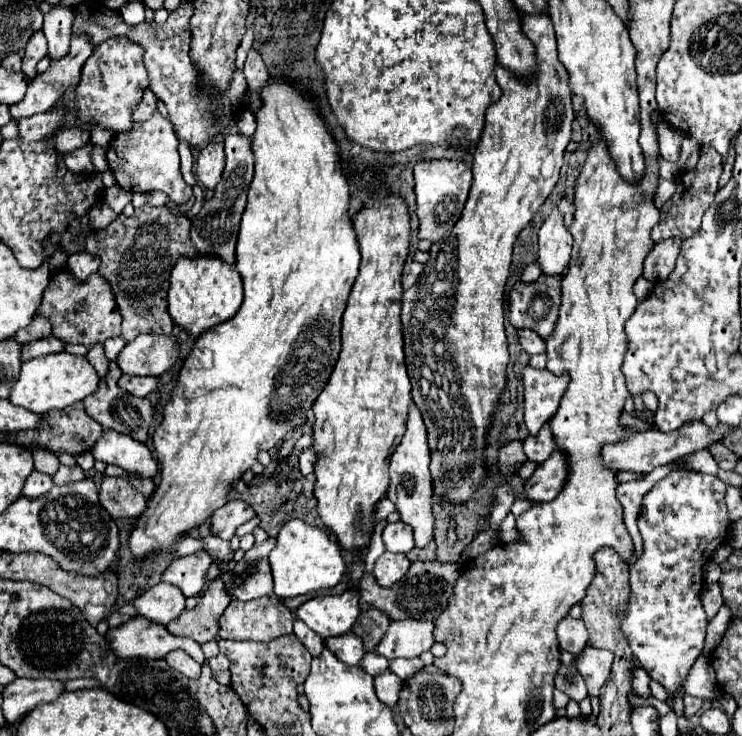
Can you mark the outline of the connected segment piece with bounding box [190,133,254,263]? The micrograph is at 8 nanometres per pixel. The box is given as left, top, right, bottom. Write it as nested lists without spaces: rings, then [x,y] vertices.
[[[242,133],[226,135],[224,151],[226,151],[226,169],[224,169],[222,181],[216,185],[214,197],[208,199],[200,209],[200,213],[194,217],[190,239],[196,245],[198,253],[214,255],[224,259],[226,263],[234,263],[238,225],[246,207],[246,193],[254,175],[254,151],[252,151],[252,141]]]

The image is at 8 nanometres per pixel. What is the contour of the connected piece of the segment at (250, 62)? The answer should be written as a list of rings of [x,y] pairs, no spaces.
[[[248,51],[248,59],[244,63],[244,75],[246,75],[246,81],[248,81],[250,93],[258,95],[268,81],[268,71],[266,71],[266,65],[264,65],[260,53]]]

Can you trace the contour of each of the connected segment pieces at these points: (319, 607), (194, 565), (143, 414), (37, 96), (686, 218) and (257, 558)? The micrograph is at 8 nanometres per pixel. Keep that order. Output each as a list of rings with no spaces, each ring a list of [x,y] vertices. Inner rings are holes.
[[[363,554],[357,555],[350,567],[352,581],[342,595],[320,595],[296,611],[298,617],[320,637],[336,637],[348,633],[354,625],[360,609],[358,609],[358,581],[364,575]]]
[[[196,551],[194,555],[174,559],[164,571],[162,581],[176,585],[184,593],[184,597],[198,595],[204,589],[204,577],[212,563],[214,559],[206,551]]]
[[[110,363],[108,375],[100,379],[98,389],[84,399],[86,413],[94,421],[98,421],[104,429],[114,429],[114,431],[126,433],[126,435],[130,435],[130,437],[134,437],[134,439],[138,439],[138,441],[144,443],[148,439],[148,433],[150,433],[150,427],[152,427],[152,407],[150,407],[150,401],[134,397],[128,391],[122,391],[118,387],[120,375],[122,375],[120,367],[116,363]]]
[[[73,35],[70,43],[70,51],[68,51],[62,59],[52,61],[50,67],[48,67],[44,73],[36,75],[36,77],[28,83],[28,91],[26,91],[26,95],[24,95],[24,99],[22,99],[20,103],[10,105],[12,117],[18,119],[18,117],[28,117],[28,115],[36,115],[36,113],[48,111],[48,109],[64,95],[64,91],[66,91],[68,87],[78,85],[80,69],[82,69],[84,61],[88,59],[88,55],[92,53],[92,49],[94,49],[94,45],[90,43],[90,37],[88,37],[88,35]]]
[[[702,147],[700,149],[700,161],[696,165],[694,171],[686,173],[686,175],[680,175],[676,179],[678,183],[678,191],[674,193],[674,197],[664,203],[662,207],[662,217],[660,217],[660,223],[652,229],[652,239],[654,241],[660,241],[660,239],[666,239],[670,235],[680,235],[680,237],[690,237],[692,233],[696,233],[700,229],[700,221],[702,221],[702,215],[706,213],[706,209],[712,205],[714,201],[714,195],[718,191],[718,179],[720,179],[720,173],[722,173],[722,159],[718,159],[718,153],[712,149],[712,147]]]
[[[268,537],[264,543],[256,543],[230,571],[222,571],[224,589],[232,599],[250,601],[272,593],[272,571],[268,563],[270,551],[276,547],[276,539]]]

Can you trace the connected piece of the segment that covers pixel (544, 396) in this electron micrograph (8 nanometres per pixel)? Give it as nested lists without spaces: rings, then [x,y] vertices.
[[[528,365],[524,369],[524,421],[530,435],[536,435],[540,427],[556,413],[560,397],[568,385],[568,375],[554,375],[548,369],[536,369]]]

